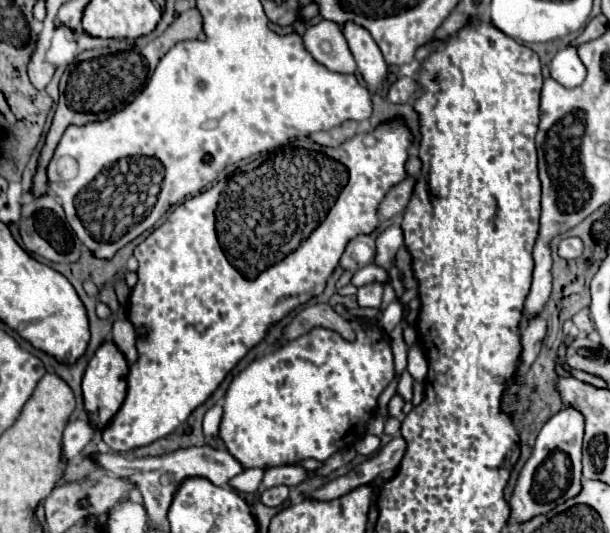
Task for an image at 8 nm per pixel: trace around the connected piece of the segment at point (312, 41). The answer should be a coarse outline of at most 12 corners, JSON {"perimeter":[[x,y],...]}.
{"perimeter":[[322,19],[302,35],[326,69],[354,73],[356,61],[334,21]]}

